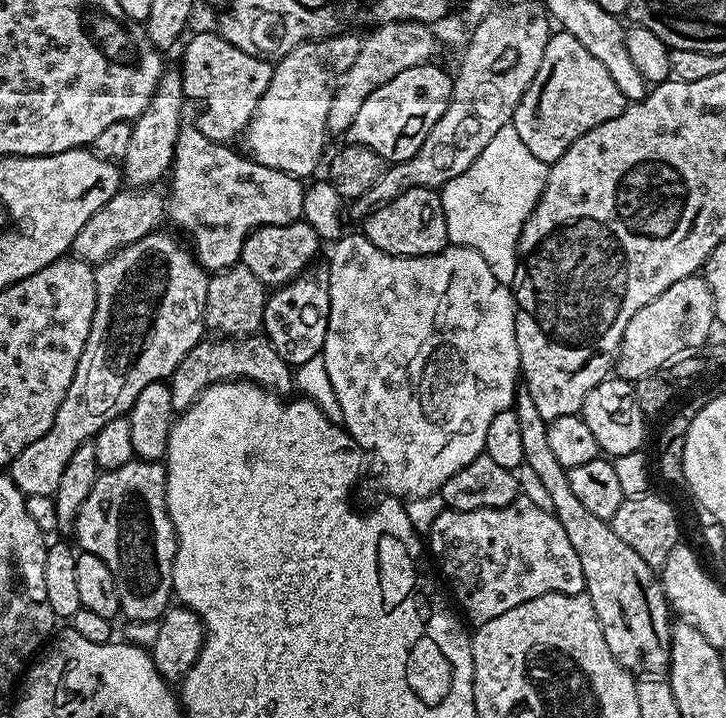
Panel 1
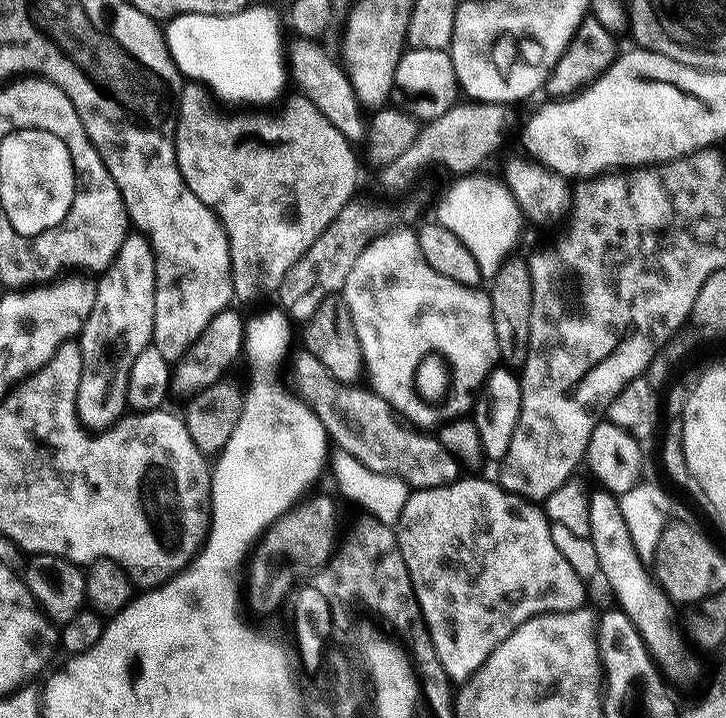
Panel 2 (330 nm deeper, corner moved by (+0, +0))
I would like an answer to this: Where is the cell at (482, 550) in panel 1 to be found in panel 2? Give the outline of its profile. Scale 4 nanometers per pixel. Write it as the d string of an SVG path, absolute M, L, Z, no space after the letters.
M461 478L437 488L415 489L394 526L398 550L402 550L402 562L406 562L412 592L424 615L438 662L442 662L442 670L452 682L471 678L522 622L547 612L572 612L586 604L586 581L554 546L554 538L550 538L552 524L543 507L516 492L507 492L492 480Z

